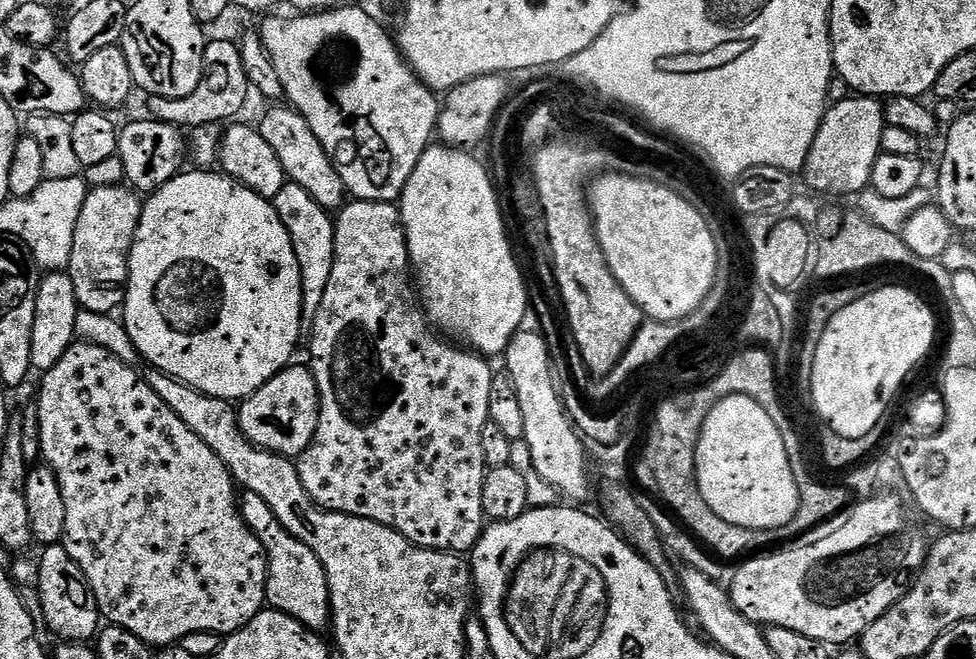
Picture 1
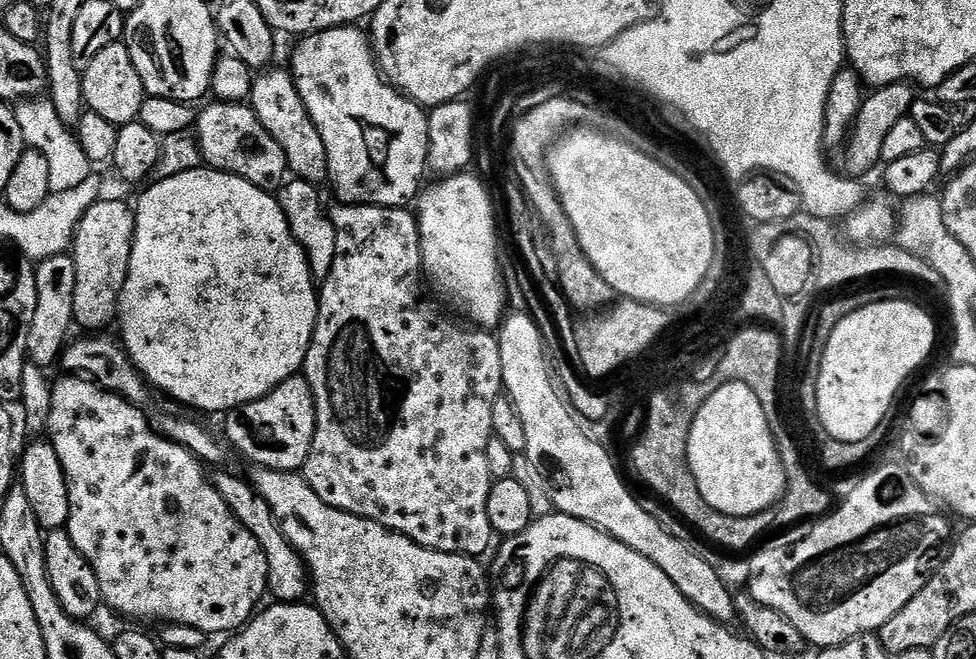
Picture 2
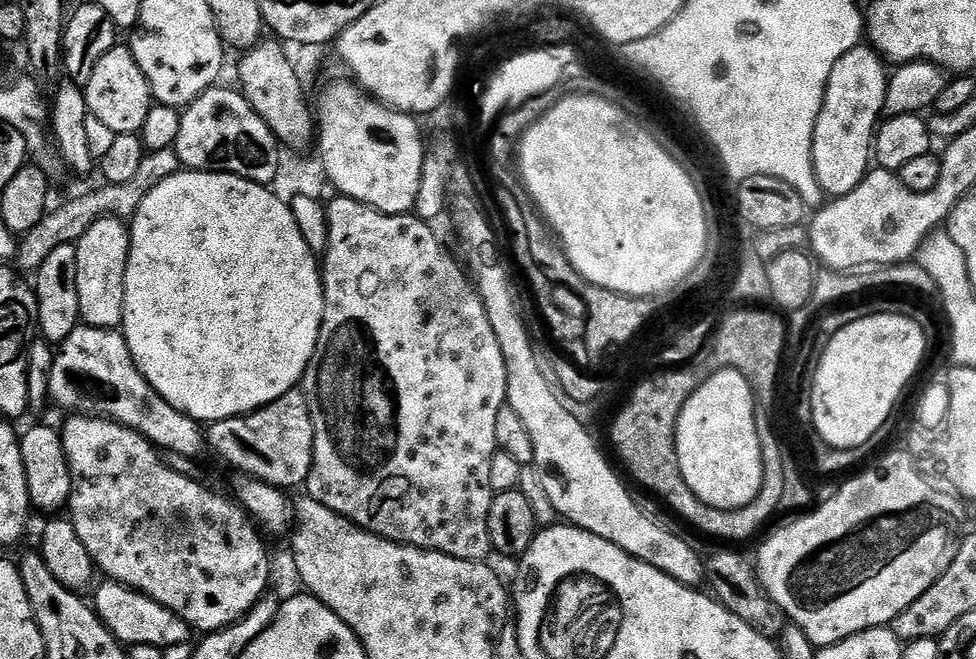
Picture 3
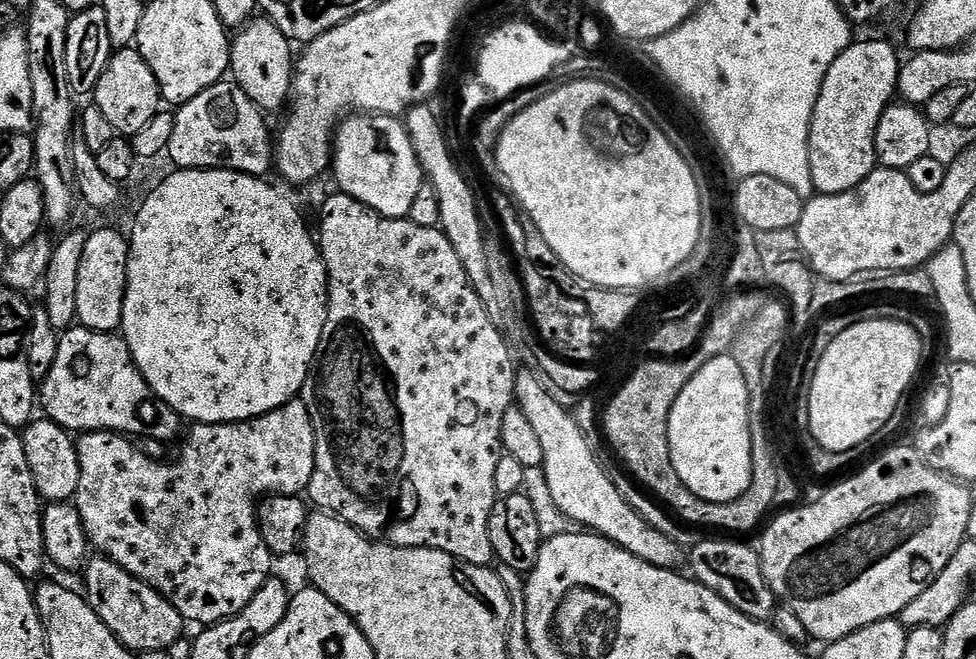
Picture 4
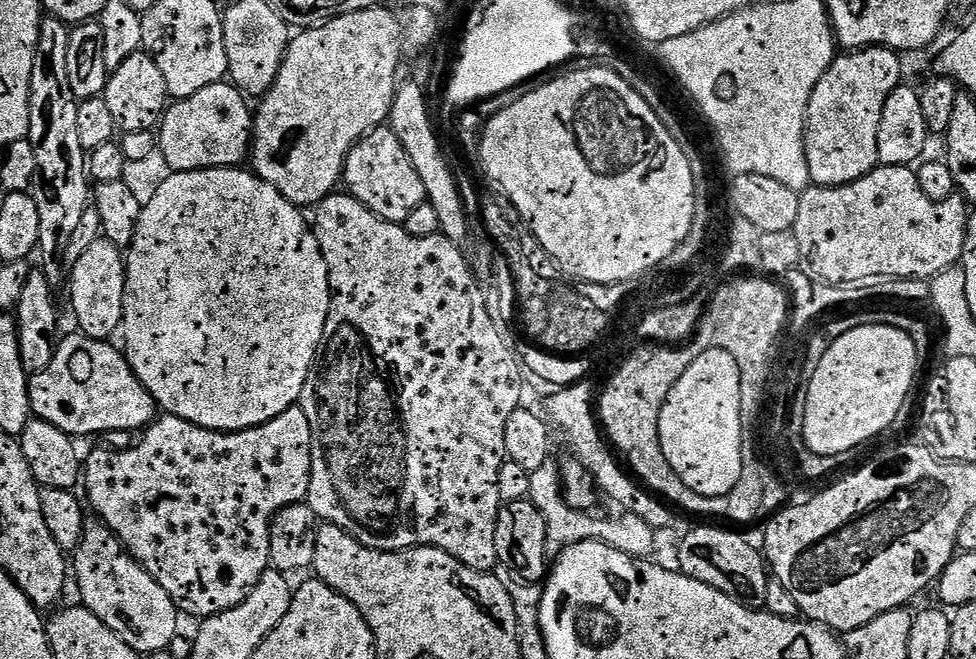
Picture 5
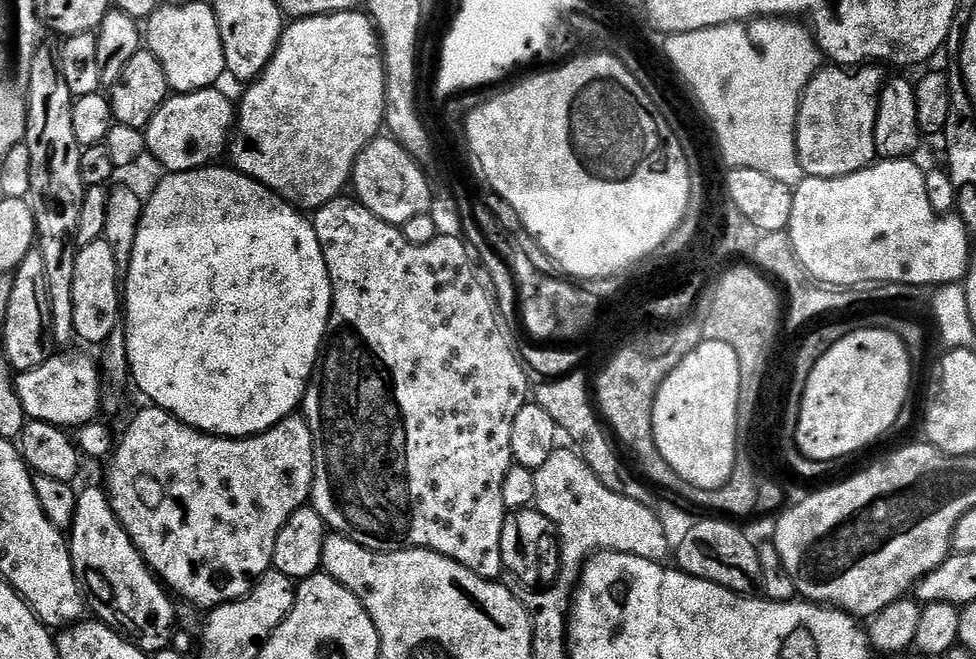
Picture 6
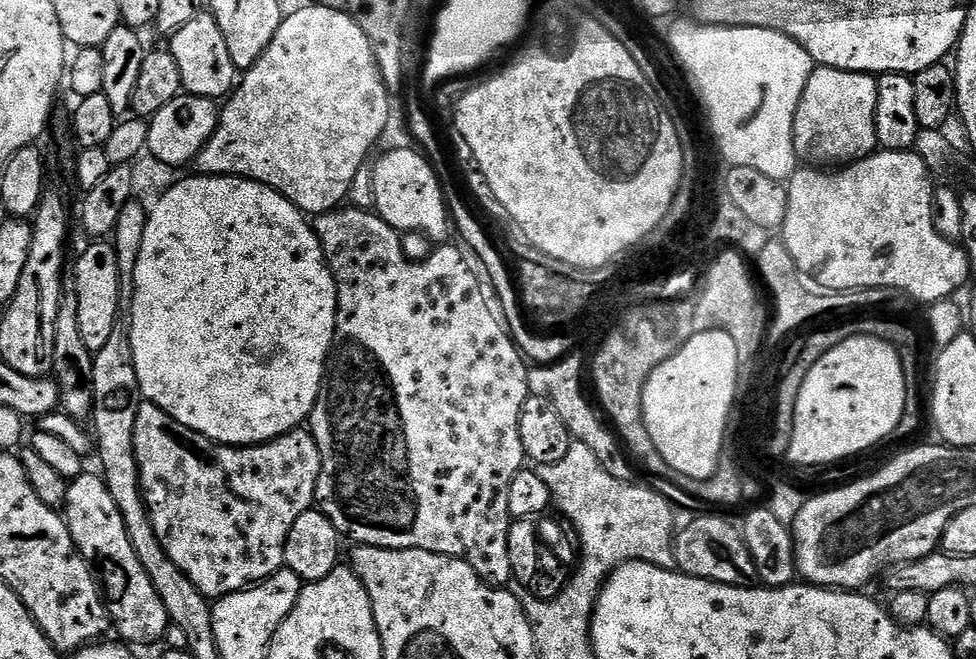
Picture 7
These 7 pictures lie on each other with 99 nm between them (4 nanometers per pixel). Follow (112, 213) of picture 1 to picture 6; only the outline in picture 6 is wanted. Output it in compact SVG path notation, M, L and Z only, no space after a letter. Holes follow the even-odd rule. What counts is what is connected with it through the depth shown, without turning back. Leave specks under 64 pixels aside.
M103 238L83 245L74 262L74 330L76 340L103 345L114 326L122 320L122 281L118 278L118 262Z

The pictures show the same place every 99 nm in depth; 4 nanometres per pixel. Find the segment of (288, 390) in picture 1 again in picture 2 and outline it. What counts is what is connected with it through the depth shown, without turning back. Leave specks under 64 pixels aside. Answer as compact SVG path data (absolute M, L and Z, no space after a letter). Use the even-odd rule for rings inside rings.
M303 375L292 376L270 394L232 409L227 413L226 420L229 440L227 443L232 443L252 466L282 472L300 472L303 469L316 429L314 398Z

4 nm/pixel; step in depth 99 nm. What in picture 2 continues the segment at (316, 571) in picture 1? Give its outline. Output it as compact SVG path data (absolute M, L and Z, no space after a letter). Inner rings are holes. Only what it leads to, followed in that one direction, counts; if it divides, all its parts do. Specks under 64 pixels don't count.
M220 472L211 477L211 484L216 488L217 494L221 496L225 506L233 512L234 518L246 528L258 546L262 546L262 554L266 556L268 563L268 586L267 591L280 602L300 602L305 599L309 591L310 573L304 566L304 559L290 546L290 542L280 532L280 528L272 519L270 506L257 494L255 488L247 479L230 476L226 472Z

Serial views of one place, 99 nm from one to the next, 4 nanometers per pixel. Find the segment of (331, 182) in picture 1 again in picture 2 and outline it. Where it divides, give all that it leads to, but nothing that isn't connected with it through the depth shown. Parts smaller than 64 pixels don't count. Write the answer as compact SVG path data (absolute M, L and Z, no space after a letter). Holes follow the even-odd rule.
M275 68L261 71L251 81L250 107L252 113L256 115L258 122L262 122L262 126L266 126L266 134L270 134L270 138L274 138L274 142L278 142L278 146L282 146L282 154L286 154L289 173L295 179L305 180L317 186L323 185L323 180L327 181L329 174L326 146L322 142L322 134L318 134L318 126L314 126L310 114L306 110L306 102L302 102L302 94L298 94L298 86L292 78L291 71L284 69L283 72L282 69Z

